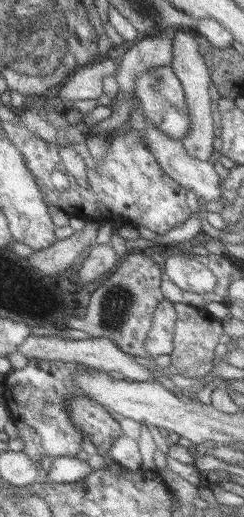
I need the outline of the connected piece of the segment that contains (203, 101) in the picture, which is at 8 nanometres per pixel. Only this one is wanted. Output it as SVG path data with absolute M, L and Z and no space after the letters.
M182 29L172 32L172 63L177 78L180 80L184 90L185 102L189 111L189 132L180 140L189 155L203 161L210 160L214 151L213 142L218 135L218 122L215 115L216 110L212 106L211 97L209 97L209 86L211 86L209 67L205 64L205 59L201 55L199 44L195 34L191 30Z

